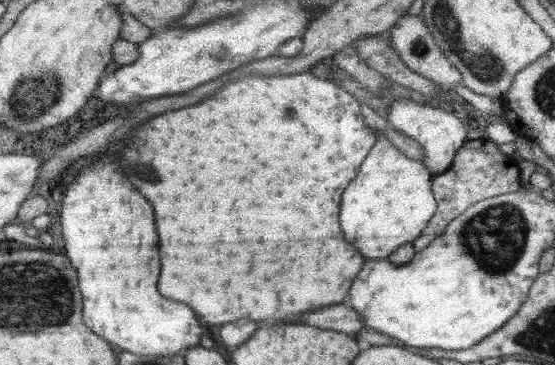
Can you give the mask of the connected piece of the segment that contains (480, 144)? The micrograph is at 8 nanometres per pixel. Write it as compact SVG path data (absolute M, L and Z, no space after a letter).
M471 139L459 148L451 167L445 172L434 174L432 177L431 190L437 203L435 214L427 223L423 234L413 242L416 252L427 248L431 240L443 234L443 228L456 216L467 210L472 204L488 197L500 196L504 193L518 192L522 181L519 178L518 162L511 157L502 154L499 147L488 139Z

